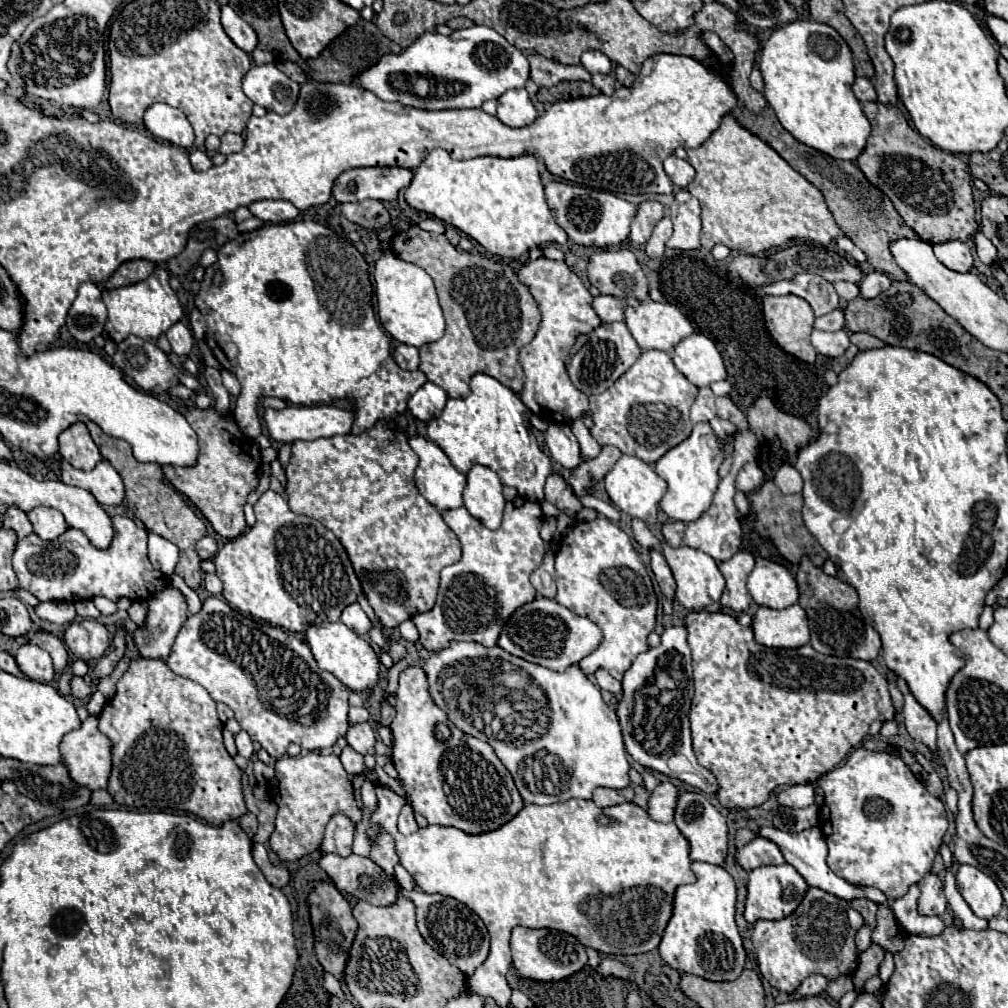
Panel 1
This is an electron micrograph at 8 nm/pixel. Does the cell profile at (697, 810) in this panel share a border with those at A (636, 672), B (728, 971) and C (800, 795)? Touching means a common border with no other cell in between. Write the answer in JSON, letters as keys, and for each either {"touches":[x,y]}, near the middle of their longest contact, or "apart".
{"A":{"touches":[702,792]},"B":{"touches":[707,862]},"C":"apart"}

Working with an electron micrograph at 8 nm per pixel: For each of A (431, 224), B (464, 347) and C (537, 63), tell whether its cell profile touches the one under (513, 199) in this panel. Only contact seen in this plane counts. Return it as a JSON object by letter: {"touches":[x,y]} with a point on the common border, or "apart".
{"A":{"touches":[438,218]},"B":{"touches":[496,257]},"C":"apart"}

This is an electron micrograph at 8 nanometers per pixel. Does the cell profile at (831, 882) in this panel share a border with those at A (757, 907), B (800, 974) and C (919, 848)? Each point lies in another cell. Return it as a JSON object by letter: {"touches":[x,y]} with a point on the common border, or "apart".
{"A":{"touches":[798,872]},"B":{"touches":[829,892]},"C":{"touches":[843,878]}}

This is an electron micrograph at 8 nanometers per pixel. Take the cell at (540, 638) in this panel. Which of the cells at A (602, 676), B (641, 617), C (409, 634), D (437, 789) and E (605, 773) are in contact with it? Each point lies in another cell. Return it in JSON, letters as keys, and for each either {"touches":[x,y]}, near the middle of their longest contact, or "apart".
{"A":"apart","B":{"touches":[589,620]},"C":"apart","D":"apart","E":{"touches":[534,662]}}

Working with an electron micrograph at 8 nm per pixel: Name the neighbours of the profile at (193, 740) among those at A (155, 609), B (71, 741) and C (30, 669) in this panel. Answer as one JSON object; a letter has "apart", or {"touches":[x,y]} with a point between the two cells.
{"A":{"touches":[154,658]},"B":{"touches":[111,749]},"C":"apart"}

